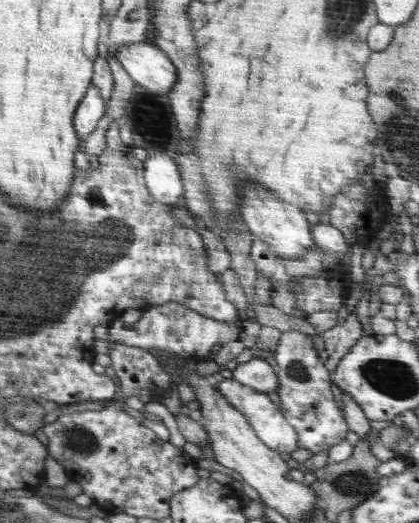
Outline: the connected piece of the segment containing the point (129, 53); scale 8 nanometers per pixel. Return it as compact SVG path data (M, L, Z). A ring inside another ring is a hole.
M143 41L122 46L116 59L137 84L148 88L150 92L167 95L179 82L175 63L153 43Z

